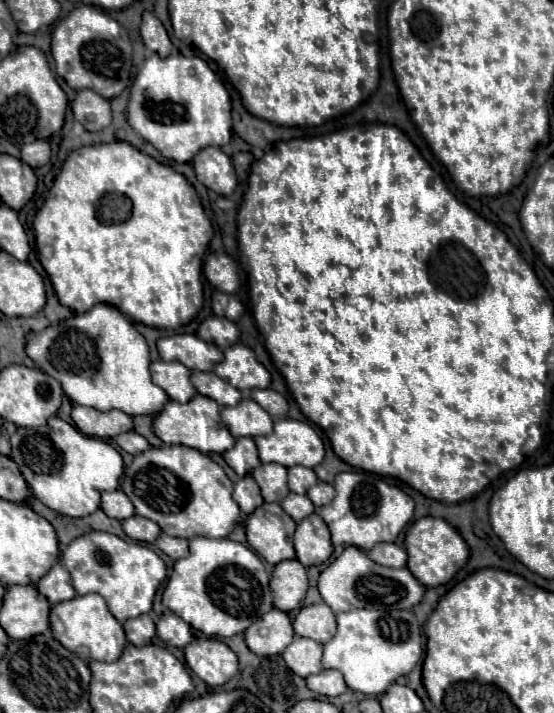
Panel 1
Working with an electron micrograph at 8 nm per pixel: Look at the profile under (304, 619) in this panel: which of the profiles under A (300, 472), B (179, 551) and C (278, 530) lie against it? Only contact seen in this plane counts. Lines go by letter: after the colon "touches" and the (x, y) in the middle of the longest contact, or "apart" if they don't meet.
A: apart
B: apart
C: apart

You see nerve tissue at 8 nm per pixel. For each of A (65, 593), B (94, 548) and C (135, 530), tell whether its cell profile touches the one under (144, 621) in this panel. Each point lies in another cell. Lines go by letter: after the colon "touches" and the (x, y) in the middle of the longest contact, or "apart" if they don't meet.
A: apart
B: touches (136, 616)
C: apart

